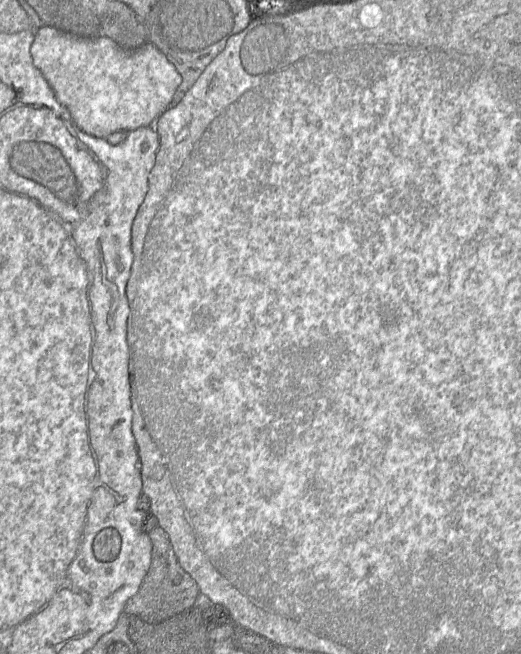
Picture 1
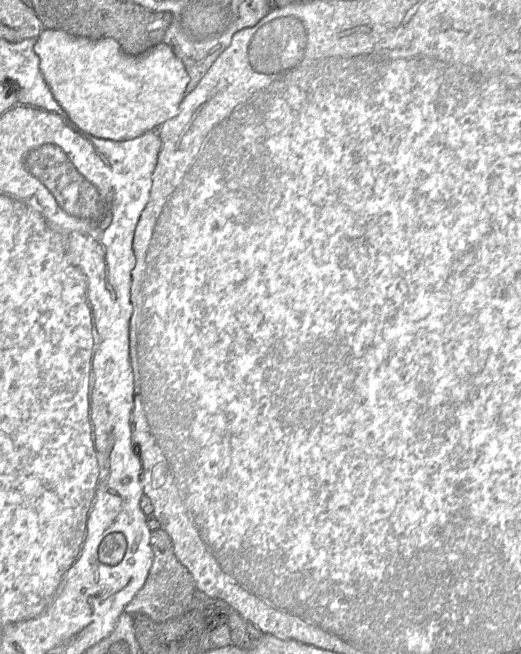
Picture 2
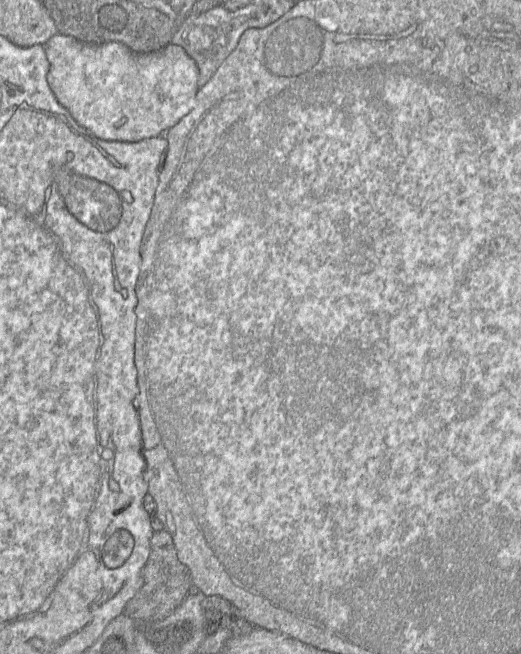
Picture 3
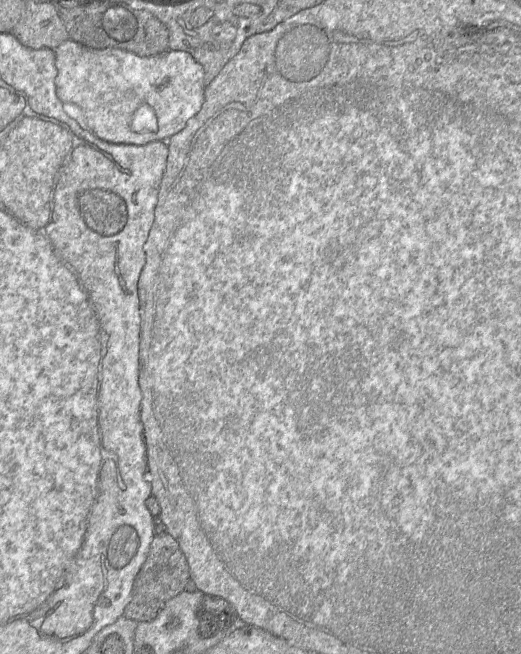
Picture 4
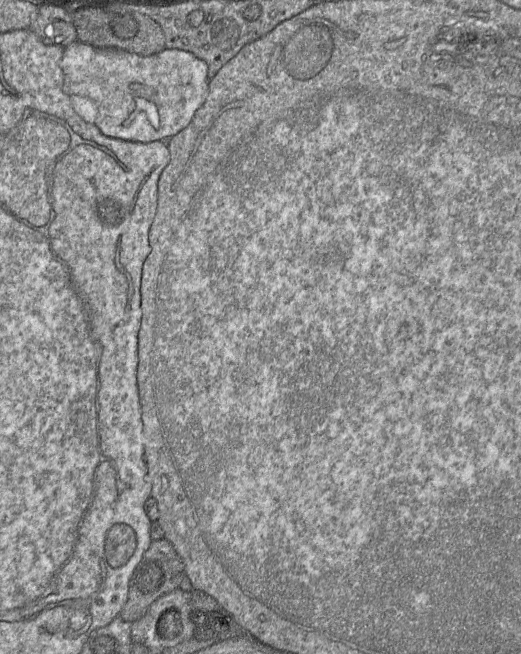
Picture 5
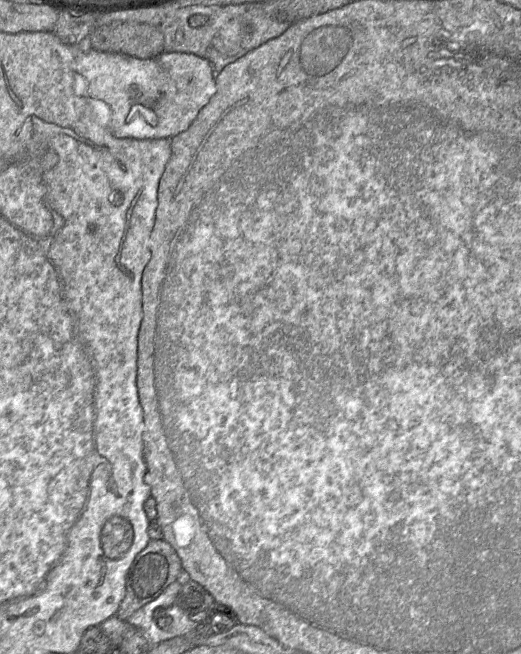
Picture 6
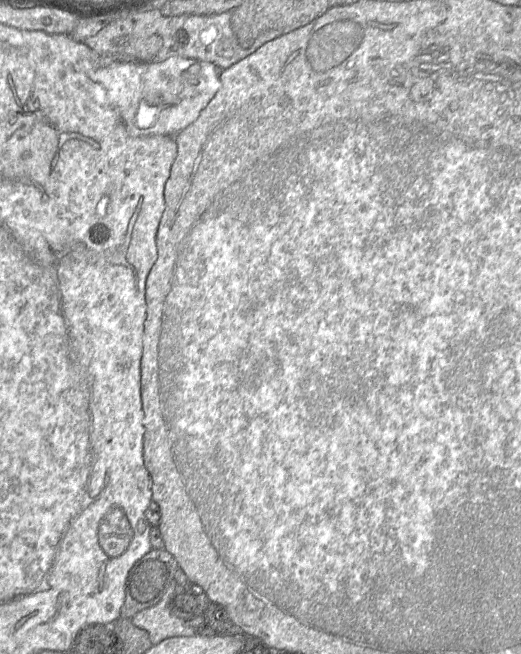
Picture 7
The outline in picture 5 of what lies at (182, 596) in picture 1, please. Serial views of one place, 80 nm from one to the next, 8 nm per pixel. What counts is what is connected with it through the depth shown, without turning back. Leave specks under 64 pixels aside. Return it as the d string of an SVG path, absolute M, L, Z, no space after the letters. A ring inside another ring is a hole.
M165 538L153 540L132 574L128 599L119 617L130 623L137 621L145 615L155 600L179 588L184 576L184 563L173 545Z

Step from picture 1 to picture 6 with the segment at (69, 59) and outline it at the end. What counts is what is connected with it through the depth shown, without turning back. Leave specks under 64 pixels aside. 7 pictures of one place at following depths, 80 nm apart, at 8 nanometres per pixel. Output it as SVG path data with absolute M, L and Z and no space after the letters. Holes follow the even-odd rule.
M90 49L81 52L74 61L74 71L86 81L86 98L104 101L110 109L108 129L118 138L170 139L189 128L199 111L215 93L211 63L192 53L162 52L147 59Z

